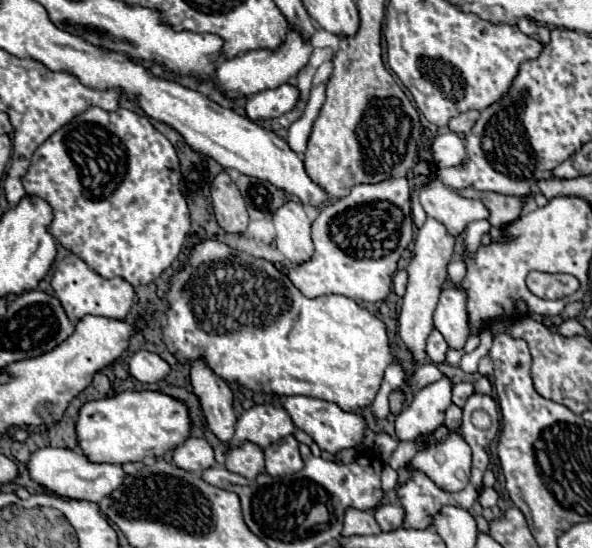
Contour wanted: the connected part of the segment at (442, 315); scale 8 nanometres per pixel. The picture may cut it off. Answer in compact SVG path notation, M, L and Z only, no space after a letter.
M445 286L435 310L435 328L443 334L445 342L453 350L461 350L471 334L467 312L467 290L457 286Z

